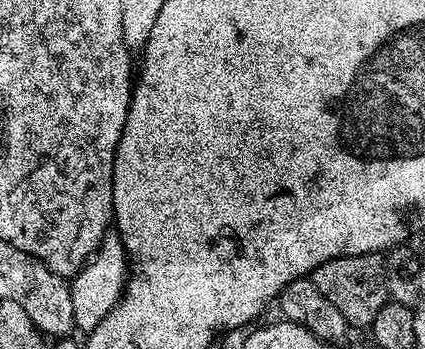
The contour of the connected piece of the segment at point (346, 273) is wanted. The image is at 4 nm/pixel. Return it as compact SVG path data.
M382 254L374 255L342 255L336 259L325 261L316 271L311 272L310 279L321 289L321 294L340 311L341 317L352 328L370 328L373 317L389 301L385 285L385 269L387 264Z

